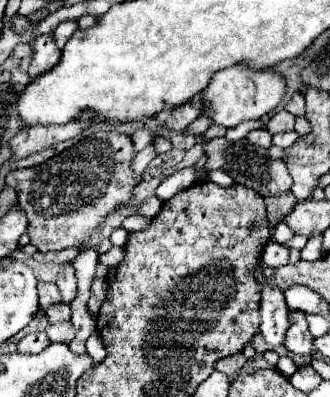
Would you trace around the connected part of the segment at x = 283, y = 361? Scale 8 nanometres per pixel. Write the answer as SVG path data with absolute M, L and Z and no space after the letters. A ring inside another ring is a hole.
M281 357L281 359L279 359L279 363L277 363L277 371L289 379L289 377L297 371L295 361L293 361L291 357Z

